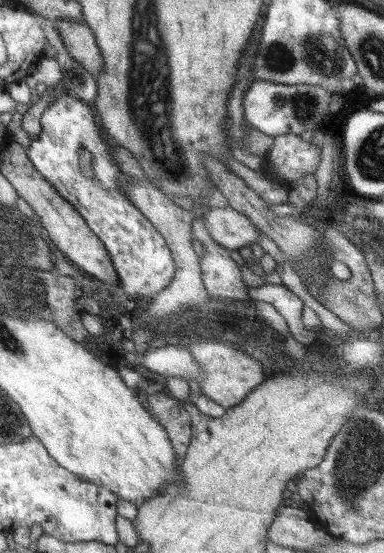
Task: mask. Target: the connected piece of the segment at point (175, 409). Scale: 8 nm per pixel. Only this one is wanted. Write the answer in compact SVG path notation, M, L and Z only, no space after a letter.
M166 392L148 393L146 397L146 404L150 407L150 412L165 427L173 446L177 450L177 454L180 457L183 456L193 438L188 412L184 410L184 406L180 404L179 400L166 396Z

